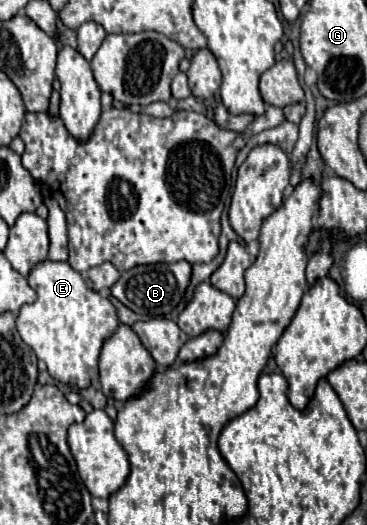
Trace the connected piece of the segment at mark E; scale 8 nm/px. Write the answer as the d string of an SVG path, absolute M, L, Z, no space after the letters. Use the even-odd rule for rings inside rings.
M42 260L34 264L34 268L28 274L28 284L36 290L38 298L32 304L24 304L18 312L16 326L22 340L36 352L38 360L44 360L48 366L48 372L52 378L60 380L62 384L70 384L78 390L90 386L90 376L98 374L98 356L102 342L118 328L118 312L114 304L108 298L102 298L98 292L90 290L86 286L86 280L80 272L76 272L68 262L54 262L54 260Z

